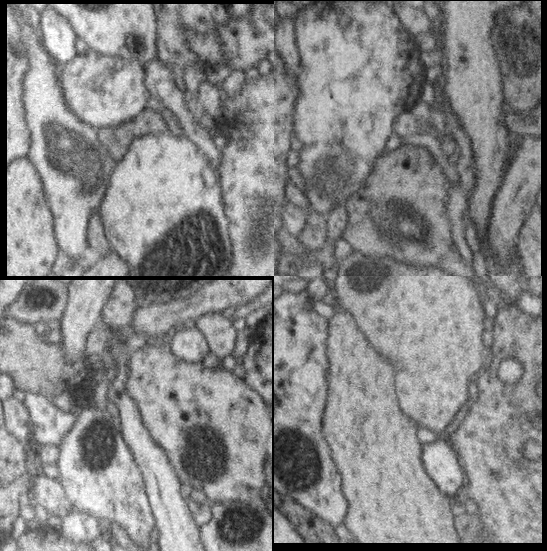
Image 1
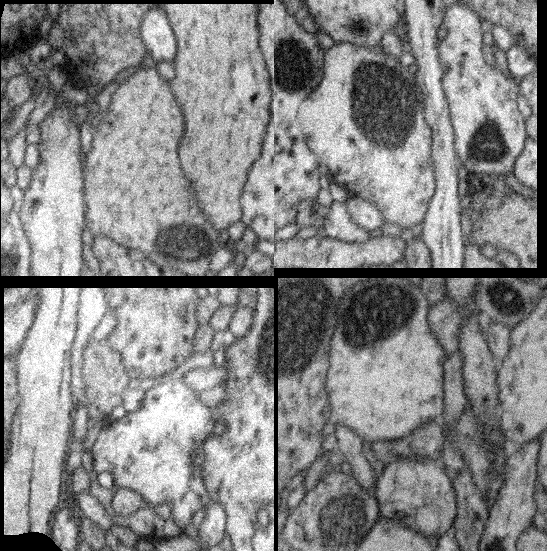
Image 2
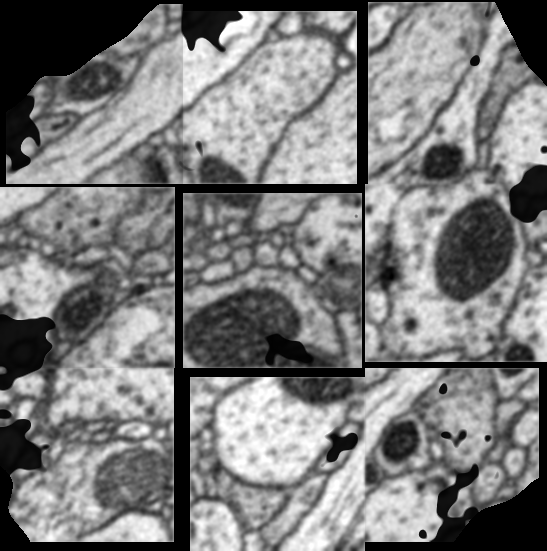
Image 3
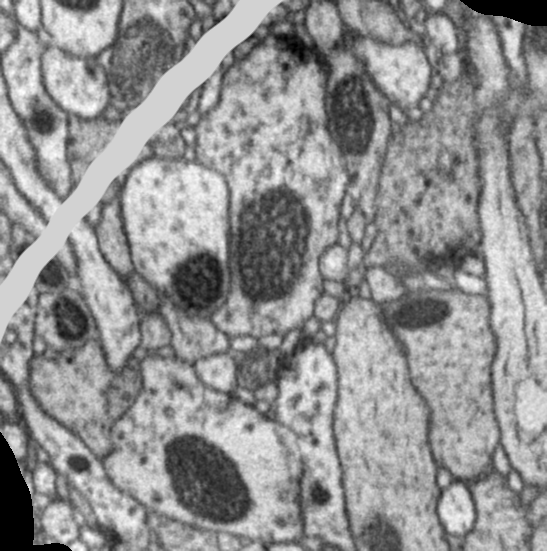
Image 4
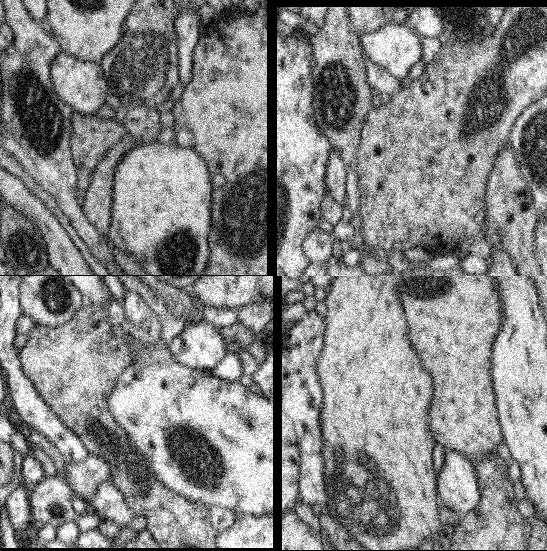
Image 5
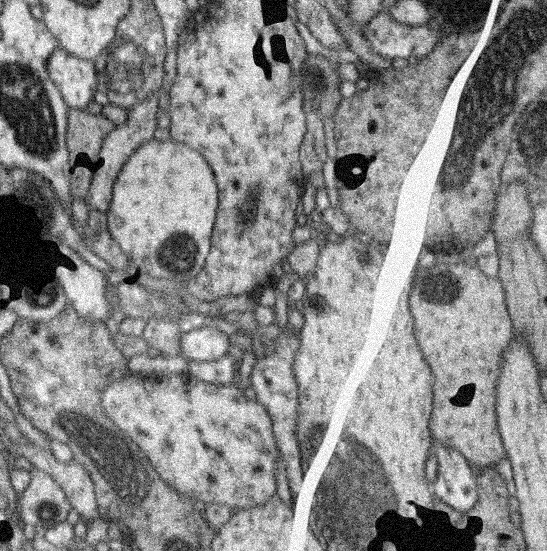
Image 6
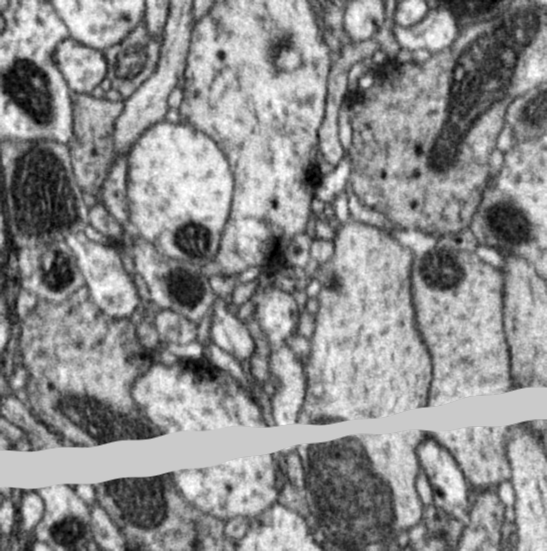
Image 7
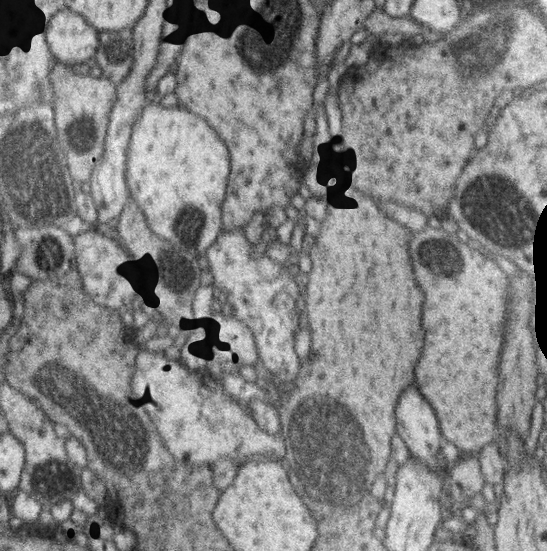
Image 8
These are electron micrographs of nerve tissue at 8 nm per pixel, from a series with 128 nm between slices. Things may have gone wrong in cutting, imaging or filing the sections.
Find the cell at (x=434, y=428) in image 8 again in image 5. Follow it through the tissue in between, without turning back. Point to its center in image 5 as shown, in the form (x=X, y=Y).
(x=459, y=492)

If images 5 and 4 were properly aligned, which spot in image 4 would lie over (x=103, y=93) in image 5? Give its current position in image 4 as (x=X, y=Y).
(x=99, y=93)

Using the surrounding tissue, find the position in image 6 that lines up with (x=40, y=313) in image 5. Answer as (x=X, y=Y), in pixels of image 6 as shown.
(x=23, y=310)

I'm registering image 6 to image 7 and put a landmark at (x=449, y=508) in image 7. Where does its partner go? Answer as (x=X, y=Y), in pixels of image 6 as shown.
(x=453, y=494)

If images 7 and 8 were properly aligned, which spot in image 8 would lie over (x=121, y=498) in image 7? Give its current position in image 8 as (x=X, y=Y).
(x=102, y=446)

